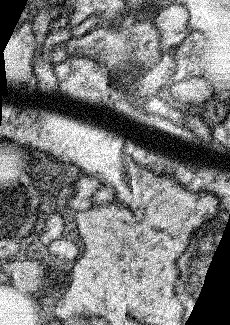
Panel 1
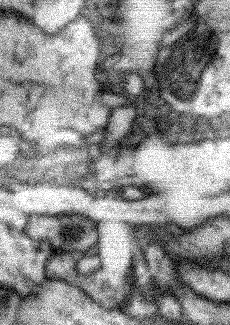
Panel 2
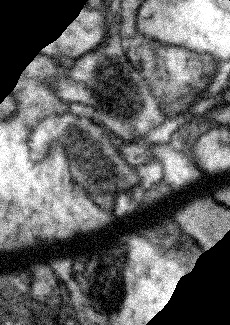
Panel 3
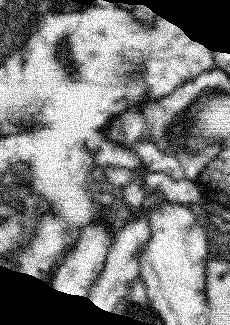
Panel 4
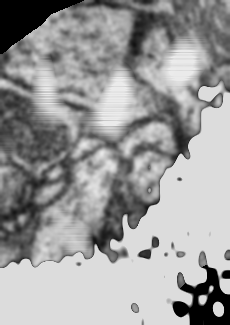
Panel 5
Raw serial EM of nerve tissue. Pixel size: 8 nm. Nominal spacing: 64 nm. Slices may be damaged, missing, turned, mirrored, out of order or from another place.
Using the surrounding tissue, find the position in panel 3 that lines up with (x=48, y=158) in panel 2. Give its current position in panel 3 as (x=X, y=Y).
(x=77, y=153)

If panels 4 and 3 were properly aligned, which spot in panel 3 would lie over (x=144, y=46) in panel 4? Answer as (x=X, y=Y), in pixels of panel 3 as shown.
(x=23, y=115)

